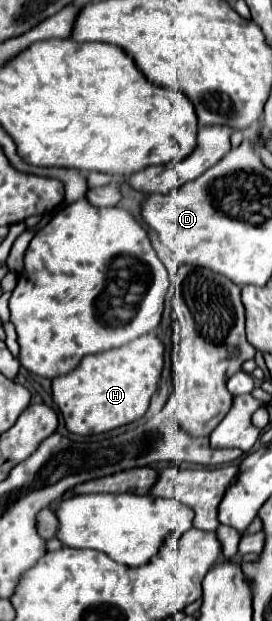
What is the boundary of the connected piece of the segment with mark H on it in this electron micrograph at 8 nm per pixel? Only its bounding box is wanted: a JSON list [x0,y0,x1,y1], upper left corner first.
[52,333,164,433]

